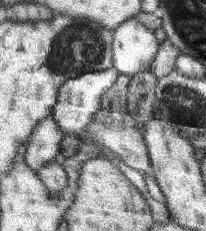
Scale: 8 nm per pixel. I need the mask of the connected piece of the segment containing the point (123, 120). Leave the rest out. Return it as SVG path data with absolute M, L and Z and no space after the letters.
M121 74L118 83L112 89L106 91L104 101L102 101L102 109L94 115L94 121L88 125L85 132L96 143L115 152L125 164L148 176L148 173L154 173L154 168L151 168L151 165L154 164L151 164L152 158L146 142L145 132L141 130L138 120L128 112L128 102L130 102L128 86L132 82L132 77L132 75Z

